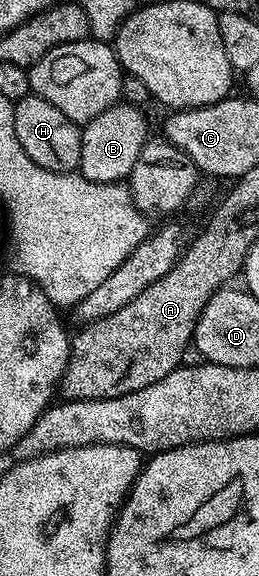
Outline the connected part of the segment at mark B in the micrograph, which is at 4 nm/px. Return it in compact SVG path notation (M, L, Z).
M119 102L104 110L104 114L89 120L82 128L78 172L97 184L116 184L125 181L132 166L136 166L136 158L140 158L140 150L148 139L146 114L143 109L136 108L133 104Z

